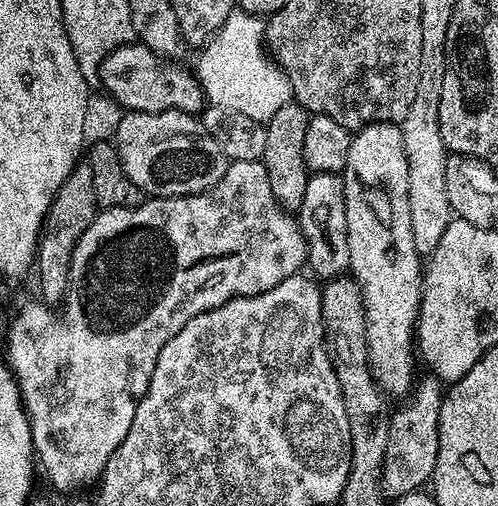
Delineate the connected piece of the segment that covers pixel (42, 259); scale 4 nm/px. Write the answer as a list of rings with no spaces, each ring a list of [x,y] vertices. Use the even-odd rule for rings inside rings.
[[[88,162],[74,165],[72,174],[64,178],[64,186],[56,194],[52,206],[42,223],[42,235],[38,238],[36,253],[36,272],[38,268],[38,288],[42,291],[41,299],[54,306],[67,295],[70,286],[70,267],[72,254],[88,226],[99,211],[96,194],[92,190],[92,166]]]

